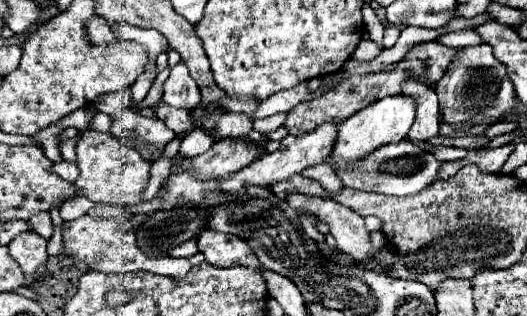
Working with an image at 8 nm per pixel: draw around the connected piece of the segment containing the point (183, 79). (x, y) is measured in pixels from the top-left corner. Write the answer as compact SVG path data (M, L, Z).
M178 63L170 69L170 77L164 83L164 97L168 105L172 107L184 107L192 109L200 105L200 91L196 81L190 77L188 67L184 63Z

